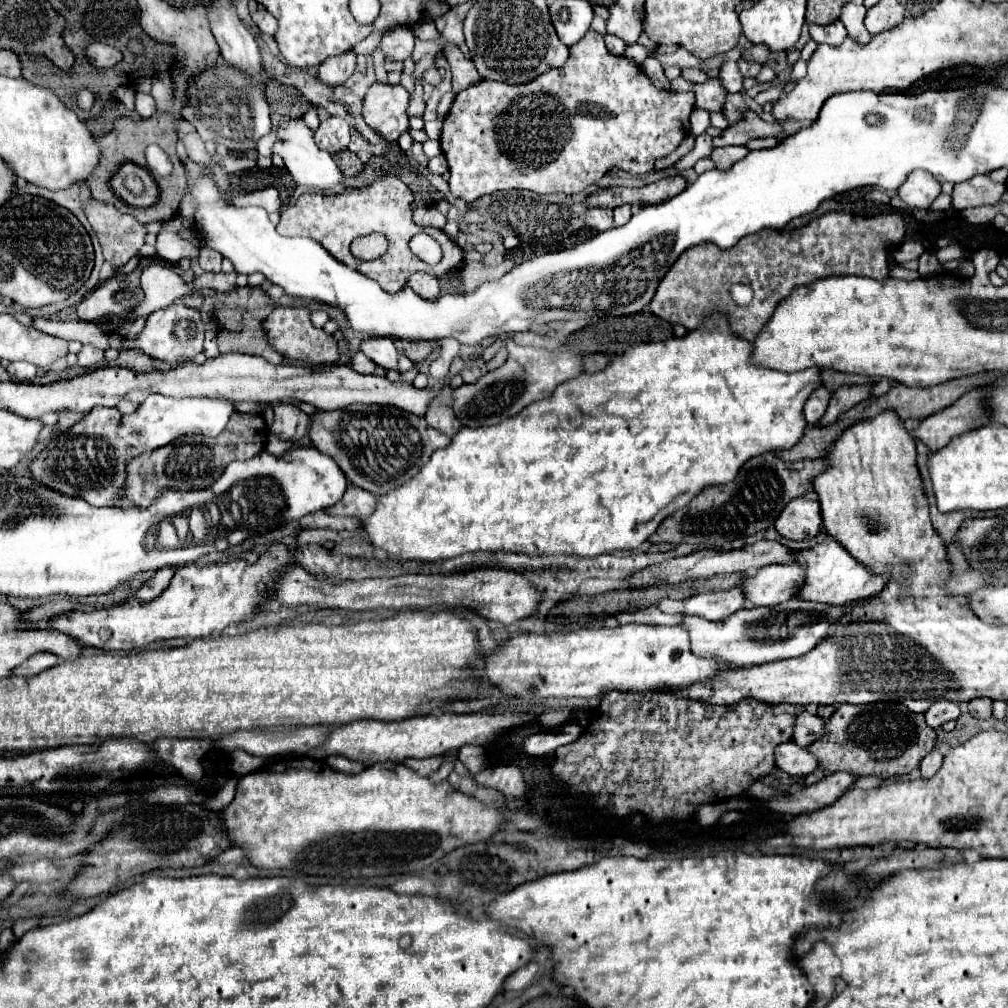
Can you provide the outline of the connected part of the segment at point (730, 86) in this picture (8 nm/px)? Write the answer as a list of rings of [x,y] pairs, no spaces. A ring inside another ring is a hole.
[[[733,60],[723,62],[721,72],[719,72],[719,80],[727,88],[727,92],[741,92],[743,76],[741,76],[741,72],[737,68],[737,62],[733,62]]]

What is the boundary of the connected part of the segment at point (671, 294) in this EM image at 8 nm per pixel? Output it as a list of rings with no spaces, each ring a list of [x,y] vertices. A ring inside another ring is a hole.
[[[827,212],[821,218],[809,222],[807,226],[795,228],[791,232],[781,230],[763,230],[757,234],[749,234],[739,240],[733,248],[717,248],[715,244],[697,244],[697,248],[689,248],[677,258],[677,264],[669,268],[665,278],[661,280],[649,308],[655,316],[667,320],[669,324],[681,324],[687,330],[695,330],[703,324],[709,312],[725,312],[729,316],[731,328],[737,336],[745,340],[755,340],[767,320],[773,316],[777,304],[785,300],[797,286],[809,286],[815,280],[829,276],[867,276],[875,280],[889,278],[889,246],[901,242],[905,236],[905,222],[901,214],[879,214],[873,218],[851,216],[847,212]],[[733,284],[747,284],[753,288],[753,300],[749,306],[737,306],[731,298]]]

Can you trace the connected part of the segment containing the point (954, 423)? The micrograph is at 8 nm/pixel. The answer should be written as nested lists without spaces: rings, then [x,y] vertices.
[[[973,388],[951,406],[923,418],[911,430],[911,436],[915,436],[915,440],[921,440],[929,452],[937,452],[949,444],[953,436],[985,426],[987,422],[989,414],[981,408],[981,388]]]

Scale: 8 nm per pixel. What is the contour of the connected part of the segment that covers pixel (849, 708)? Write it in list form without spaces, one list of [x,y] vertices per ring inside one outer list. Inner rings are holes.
[[[841,704],[825,722],[825,736],[809,744],[809,752],[817,756],[819,770],[851,772],[855,776],[877,776],[881,780],[909,774],[935,748],[937,734],[925,724],[923,714],[915,714],[905,704]]]

